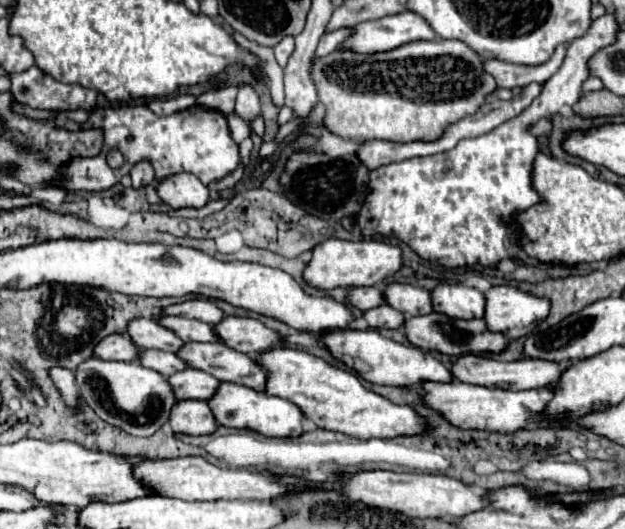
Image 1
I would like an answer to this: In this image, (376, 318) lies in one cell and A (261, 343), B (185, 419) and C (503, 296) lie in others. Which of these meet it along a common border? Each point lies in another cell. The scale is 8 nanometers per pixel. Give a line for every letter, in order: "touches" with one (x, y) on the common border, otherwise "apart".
A: apart
B: apart
C: apart

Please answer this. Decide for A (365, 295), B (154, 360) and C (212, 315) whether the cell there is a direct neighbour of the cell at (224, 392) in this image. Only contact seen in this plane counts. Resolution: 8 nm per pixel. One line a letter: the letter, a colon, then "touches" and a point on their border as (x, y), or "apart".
A: apart
B: apart
C: apart

